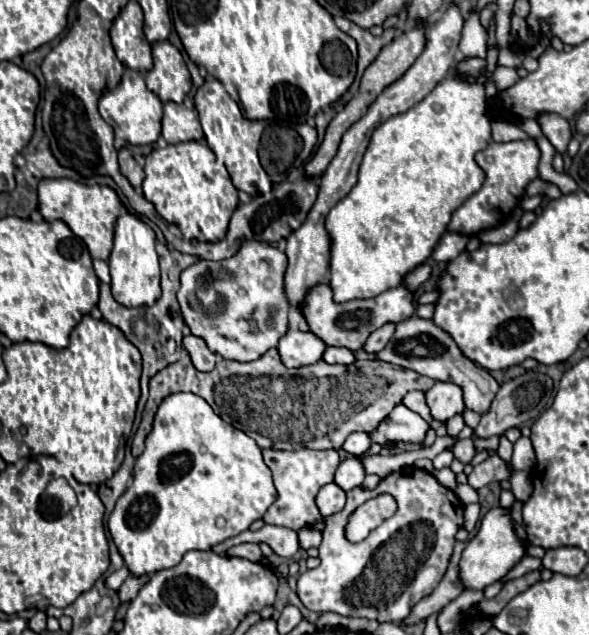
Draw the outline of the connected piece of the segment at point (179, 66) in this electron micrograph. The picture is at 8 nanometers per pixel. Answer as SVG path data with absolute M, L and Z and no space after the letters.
M164 41L152 43L152 57L154 67L146 73L148 89L154 91L162 103L182 103L192 87L182 53L170 41Z

